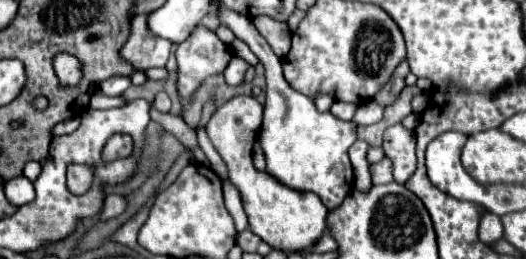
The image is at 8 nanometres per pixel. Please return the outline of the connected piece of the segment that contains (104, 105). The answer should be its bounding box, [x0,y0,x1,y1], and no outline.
[90,93,128,109]

